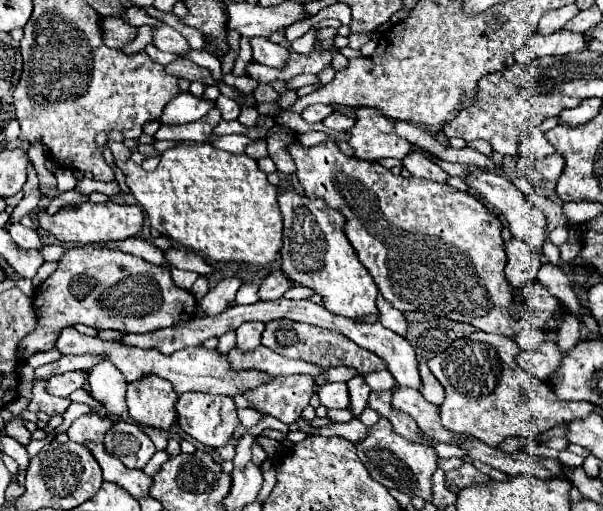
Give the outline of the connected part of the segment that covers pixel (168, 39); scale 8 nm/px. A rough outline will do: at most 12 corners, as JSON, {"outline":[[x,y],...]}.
{"outline":[[154,26],[152,44],[162,52],[190,52],[188,42],[170,26]]}

